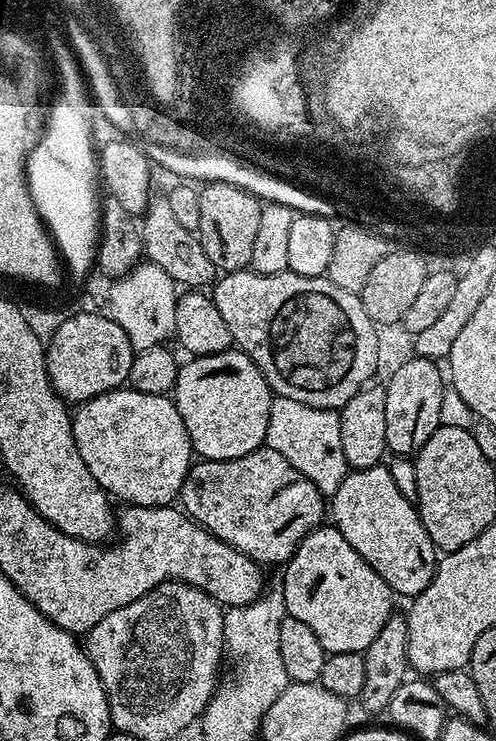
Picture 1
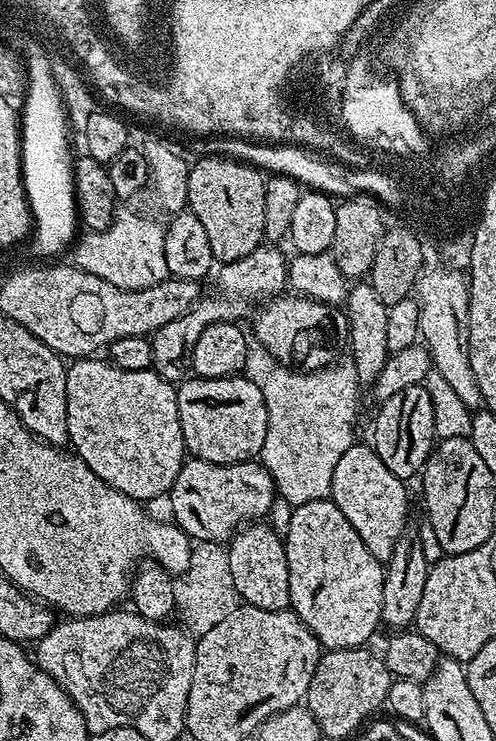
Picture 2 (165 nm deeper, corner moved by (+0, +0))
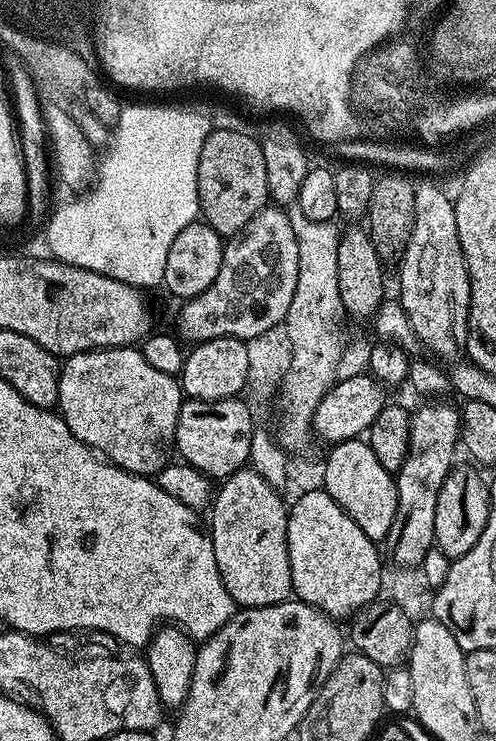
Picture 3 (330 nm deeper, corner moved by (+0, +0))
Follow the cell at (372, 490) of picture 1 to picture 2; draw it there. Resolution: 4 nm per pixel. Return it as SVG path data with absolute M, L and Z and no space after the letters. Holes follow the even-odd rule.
M355 442L350 445L349 449L343 454L338 461L338 466L334 469L331 500L346 514L346 522L354 526L358 538L366 542L366 550L374 554L381 562L387 562L394 554L394 546L402 539L405 539L406 532L404 527L408 524L408 492L405 481L399 480L386 465L383 464L382 458L378 458L375 448L371 443Z

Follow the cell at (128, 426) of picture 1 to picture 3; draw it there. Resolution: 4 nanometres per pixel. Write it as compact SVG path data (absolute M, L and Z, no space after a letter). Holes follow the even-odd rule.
M136 346L80 352L67 357L60 370L58 412L74 438L136 476L155 477L169 463L181 403L177 377L154 370Z

